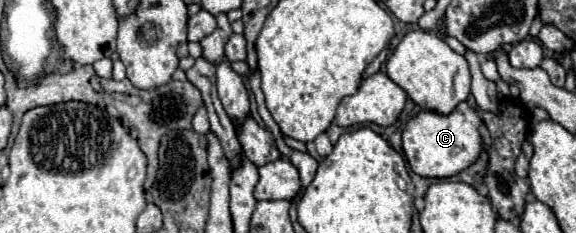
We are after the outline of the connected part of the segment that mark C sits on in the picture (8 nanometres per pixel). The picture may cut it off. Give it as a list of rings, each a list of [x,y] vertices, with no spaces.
[[[465,100],[451,114],[439,114],[433,110],[421,110],[413,116],[403,132],[403,150],[411,170],[425,178],[449,178],[469,168],[483,152],[479,126],[483,124],[479,110]]]

